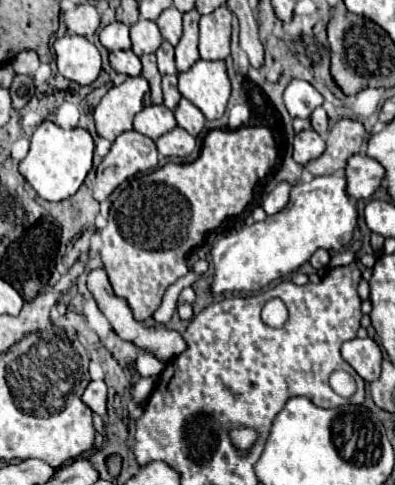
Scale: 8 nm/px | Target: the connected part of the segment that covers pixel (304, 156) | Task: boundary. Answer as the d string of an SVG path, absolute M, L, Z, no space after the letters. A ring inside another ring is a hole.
M309 129L309 131L301 131L295 135L293 159L299 165L305 165L305 163L317 159L323 151L325 151L325 141L321 135L317 135L317 131Z

